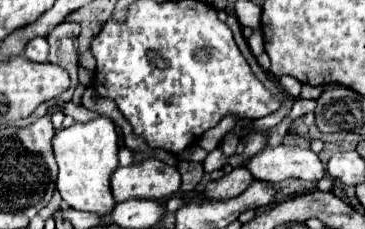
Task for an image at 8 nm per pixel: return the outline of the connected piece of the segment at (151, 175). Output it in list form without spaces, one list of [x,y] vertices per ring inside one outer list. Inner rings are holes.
[[[145,158],[131,166],[119,166],[111,176],[111,192],[117,202],[131,198],[169,198],[179,190],[181,176],[175,166],[159,158]]]

